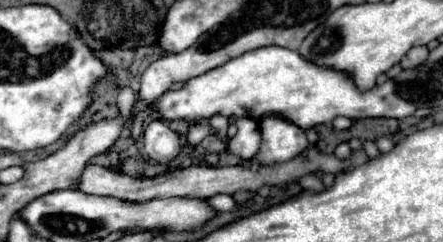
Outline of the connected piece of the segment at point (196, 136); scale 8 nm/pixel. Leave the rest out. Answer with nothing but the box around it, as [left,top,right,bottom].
[187,121,215,145]

